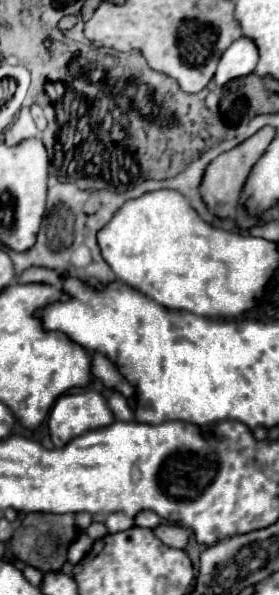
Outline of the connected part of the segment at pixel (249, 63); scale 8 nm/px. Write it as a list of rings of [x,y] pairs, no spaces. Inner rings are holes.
[[[239,38],[235,40],[221,56],[217,72],[215,72],[215,84],[217,88],[223,88],[233,78],[243,78],[251,74],[257,66],[259,54],[257,46],[251,38]]]

